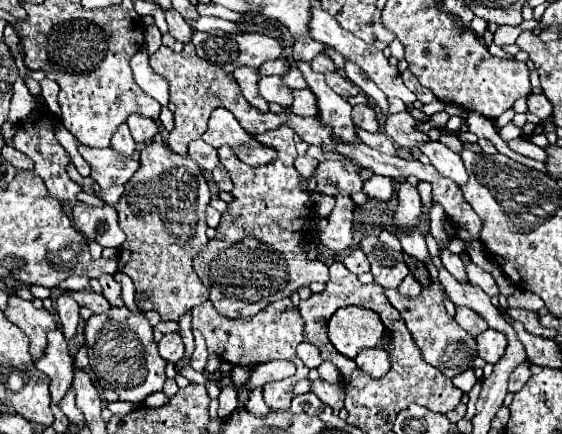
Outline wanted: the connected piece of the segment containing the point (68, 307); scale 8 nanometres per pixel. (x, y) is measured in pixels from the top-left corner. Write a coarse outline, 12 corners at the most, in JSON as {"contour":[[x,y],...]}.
{"contour":[[72,290],[56,298],[64,338],[76,334],[80,306]]}

